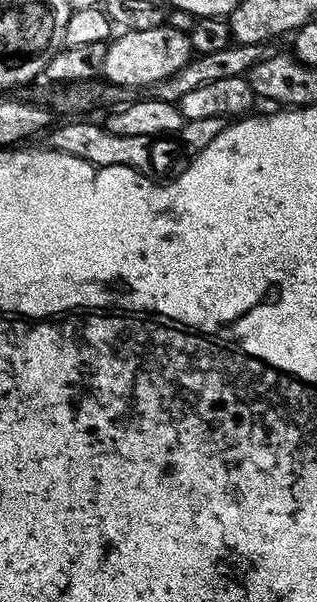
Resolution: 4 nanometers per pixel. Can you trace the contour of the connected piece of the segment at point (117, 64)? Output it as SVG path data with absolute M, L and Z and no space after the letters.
M164 26L153 30L123 30L108 43L101 76L108 84L147 90L151 85L169 78L169 74L177 74L181 66L191 61L192 55L188 33L176 28Z

